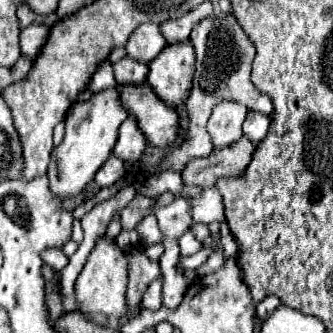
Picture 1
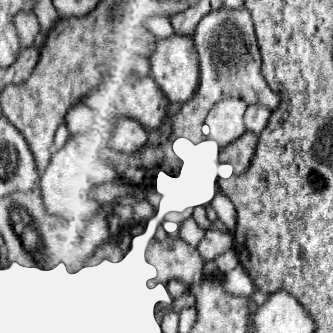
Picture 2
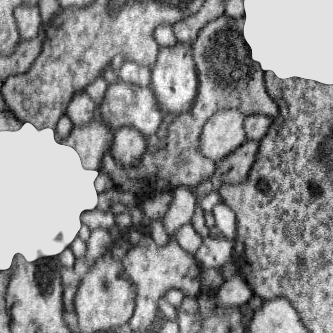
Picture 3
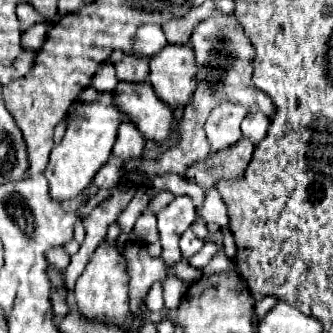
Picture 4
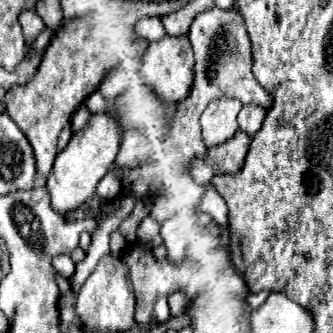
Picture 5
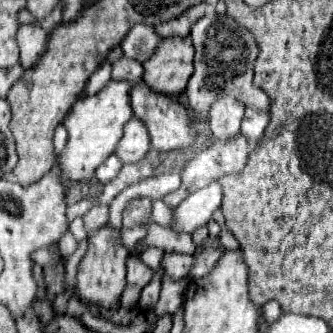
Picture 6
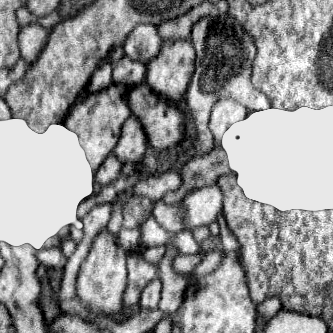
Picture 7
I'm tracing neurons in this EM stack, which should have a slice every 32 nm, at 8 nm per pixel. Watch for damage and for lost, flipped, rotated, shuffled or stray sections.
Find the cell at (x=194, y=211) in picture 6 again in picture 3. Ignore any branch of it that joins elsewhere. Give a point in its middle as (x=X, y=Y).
(x=225, y=219)

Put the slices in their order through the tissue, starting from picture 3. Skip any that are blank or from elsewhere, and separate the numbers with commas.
3, 2, 5, 4, 1, 7, 6

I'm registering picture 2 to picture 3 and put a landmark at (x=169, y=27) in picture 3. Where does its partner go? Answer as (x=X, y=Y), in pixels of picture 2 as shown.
(x=170, y=19)

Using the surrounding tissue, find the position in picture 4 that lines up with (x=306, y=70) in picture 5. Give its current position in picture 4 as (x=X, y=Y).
(x=309, y=78)

